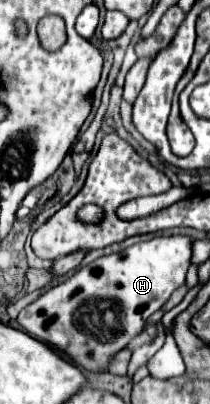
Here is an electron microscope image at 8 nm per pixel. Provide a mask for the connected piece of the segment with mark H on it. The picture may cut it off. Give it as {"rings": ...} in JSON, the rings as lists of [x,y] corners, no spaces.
{"rings":[[[156,236],[118,254],[102,256],[56,284],[22,312],[24,330],[40,342],[68,354],[88,372],[108,372],[114,356],[138,336],[146,320],[184,284],[192,258],[192,238]]]}

